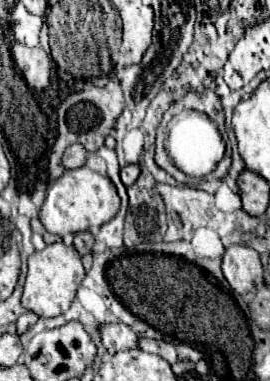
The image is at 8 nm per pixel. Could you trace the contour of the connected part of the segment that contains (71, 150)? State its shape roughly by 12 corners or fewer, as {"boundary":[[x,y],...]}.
{"boundary":[[71,144],[63,154],[65,168],[85,164],[87,150]]}

